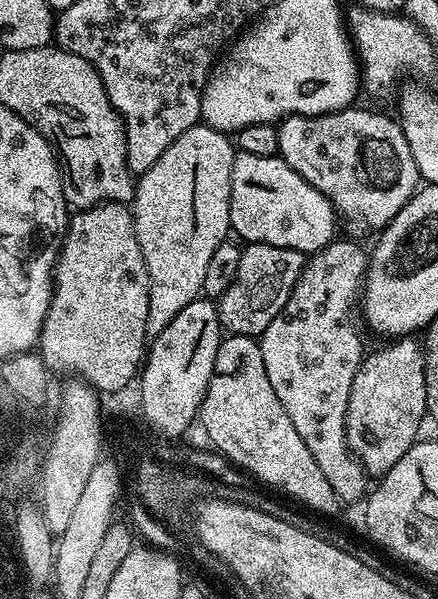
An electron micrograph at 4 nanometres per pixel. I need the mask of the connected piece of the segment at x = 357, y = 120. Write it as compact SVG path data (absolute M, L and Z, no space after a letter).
M349 108L347 110L336 110L333 114L319 114L311 118L310 116L302 116L301 114L291 114L290 117L283 119L279 123L278 144L280 145L279 157L283 158L286 164L290 164L290 168L294 168L294 172L298 172L298 176L302 176L302 180L306 180L314 188L318 188L318 192L322 192L332 202L339 221L342 223L342 230L345 235L351 236L353 239L363 239L363 234L375 235L390 224L390 220L394 220L394 216L398 216L398 212L404 207L413 194L416 193L421 185L422 179L418 168L414 164L414 156L410 156L410 144L406 144L406 136L402 132L399 121L395 117L387 118L384 114L375 114L372 110L356 110L357 108Z

